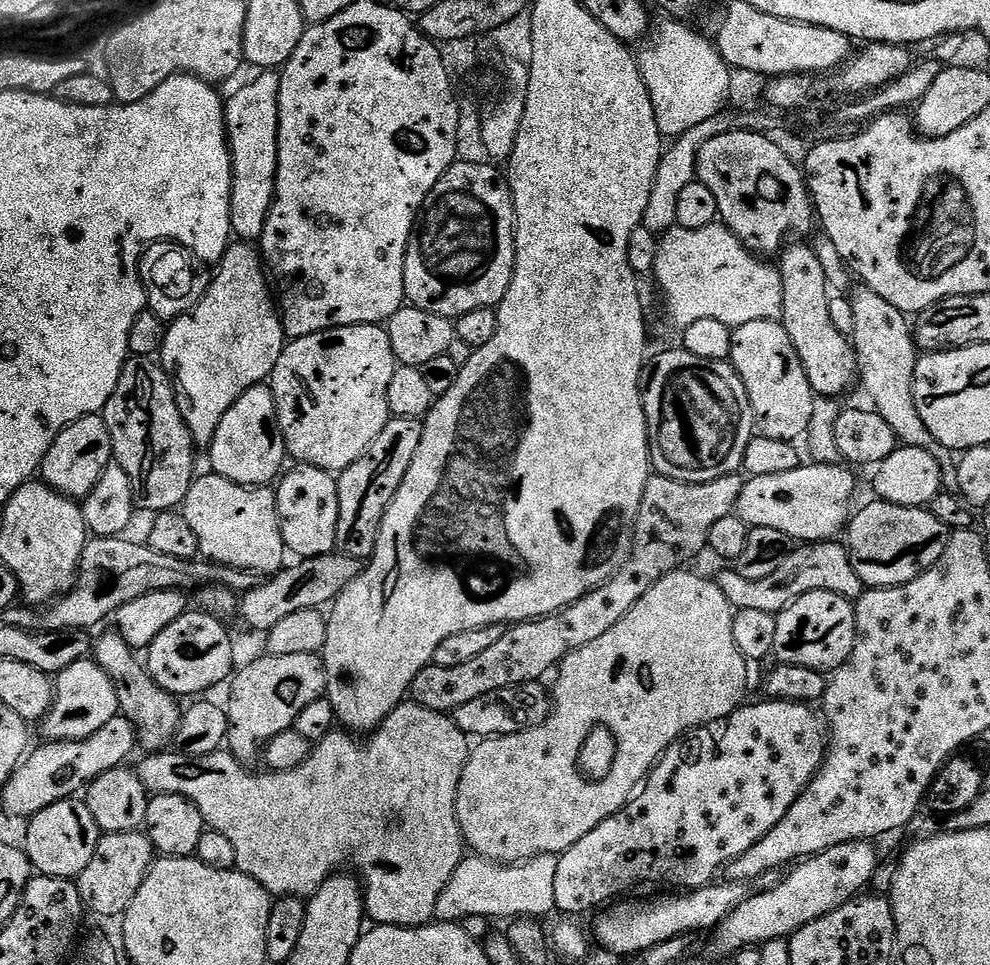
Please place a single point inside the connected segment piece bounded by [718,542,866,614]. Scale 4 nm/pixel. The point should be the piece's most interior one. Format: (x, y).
(812, 566)

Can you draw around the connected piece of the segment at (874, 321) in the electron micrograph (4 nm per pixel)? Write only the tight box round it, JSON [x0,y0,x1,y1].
[850,286,959,493]

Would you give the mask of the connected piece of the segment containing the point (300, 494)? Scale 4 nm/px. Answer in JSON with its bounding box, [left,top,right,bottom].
[274,463,338,560]

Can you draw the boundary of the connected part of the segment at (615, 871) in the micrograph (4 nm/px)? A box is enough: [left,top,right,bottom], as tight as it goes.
[554,699,826,918]

